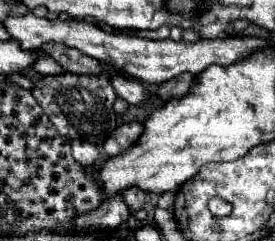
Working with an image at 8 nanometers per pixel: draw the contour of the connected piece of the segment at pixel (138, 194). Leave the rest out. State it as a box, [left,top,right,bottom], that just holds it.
[123,188,145,212]

